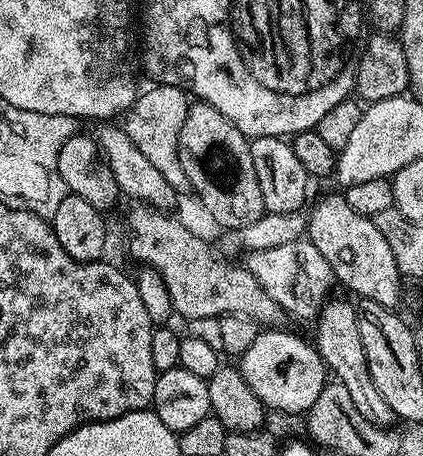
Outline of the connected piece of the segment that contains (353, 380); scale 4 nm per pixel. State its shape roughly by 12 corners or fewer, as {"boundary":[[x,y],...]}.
{"boundary":[[327,299],[312,343],[368,422],[393,425],[355,305]]}

